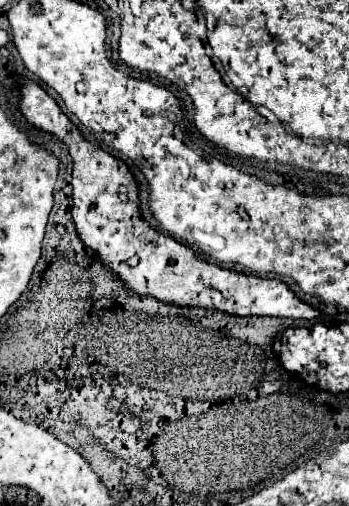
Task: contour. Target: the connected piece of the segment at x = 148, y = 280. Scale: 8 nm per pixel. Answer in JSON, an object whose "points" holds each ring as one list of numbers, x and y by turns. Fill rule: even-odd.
{"points":[[24,79,22,95,24,97,20,109,28,123,42,131,54,133,70,149,73,159,72,217,82,243,94,249,100,255,102,263,110,267,116,275,120,275,120,279,130,291,138,295,152,295,166,303,220,309,232,315,272,315,308,321,322,317,320,311,300,301,294,291,286,287,286,283,210,265,198,259,192,249,188,249,174,237,158,233,142,219,138,207,138,181,134,179,128,165,122,159,112,157,94,143,86,141,78,127,62,113,58,103,38,83],[118,193,128,195,128,199,122,201],[132,259,136,259,136,265,132,265]]}

